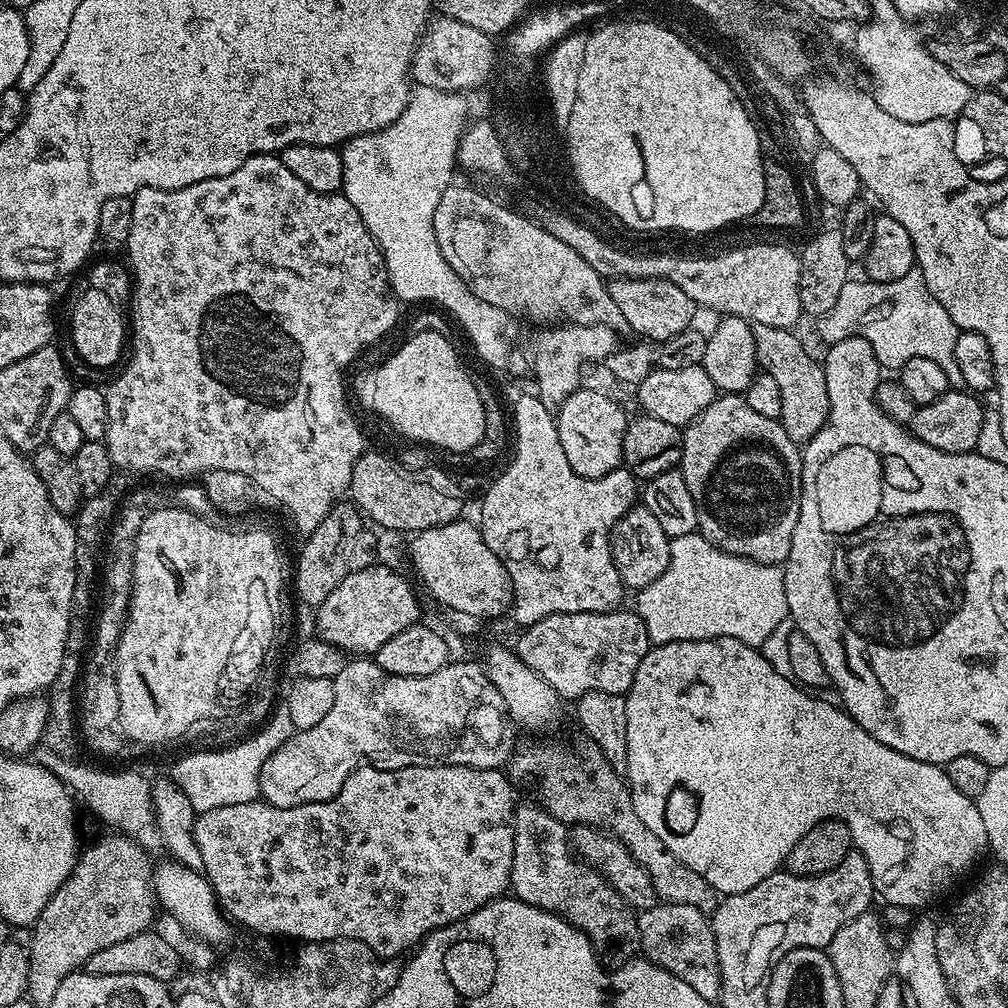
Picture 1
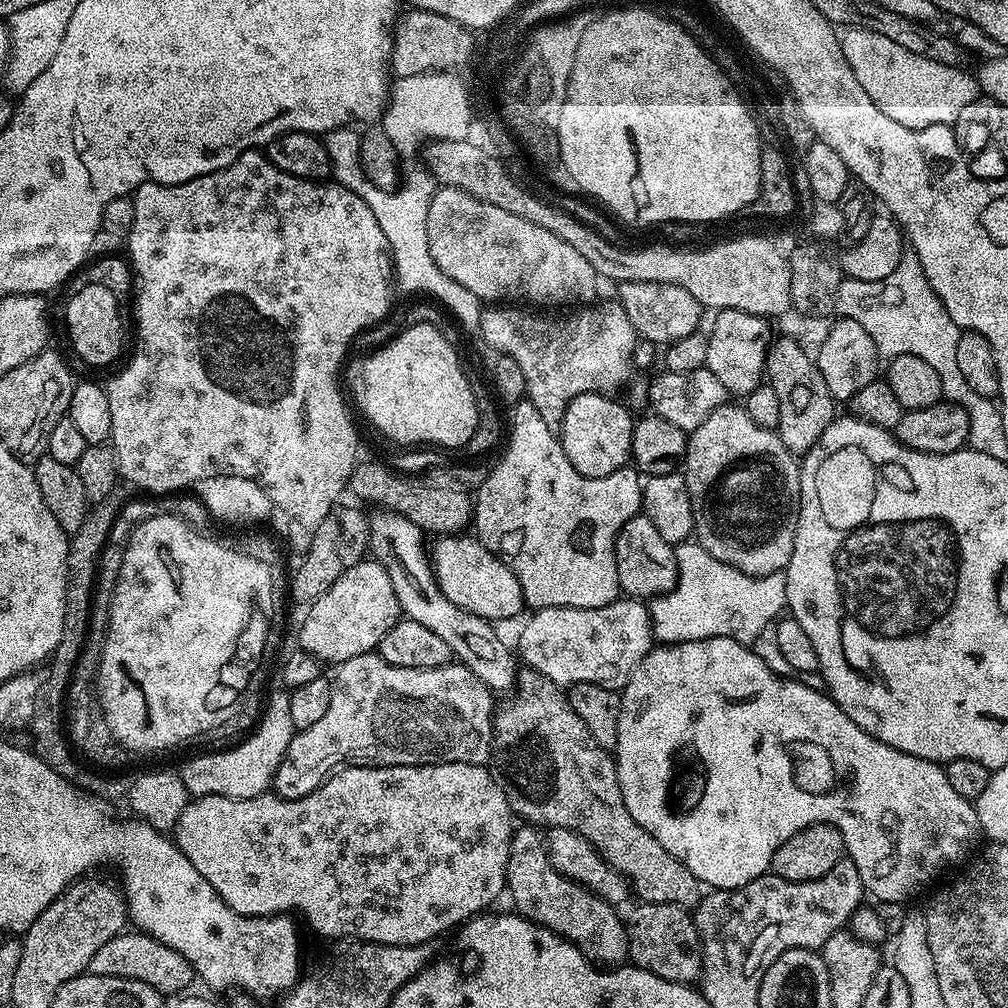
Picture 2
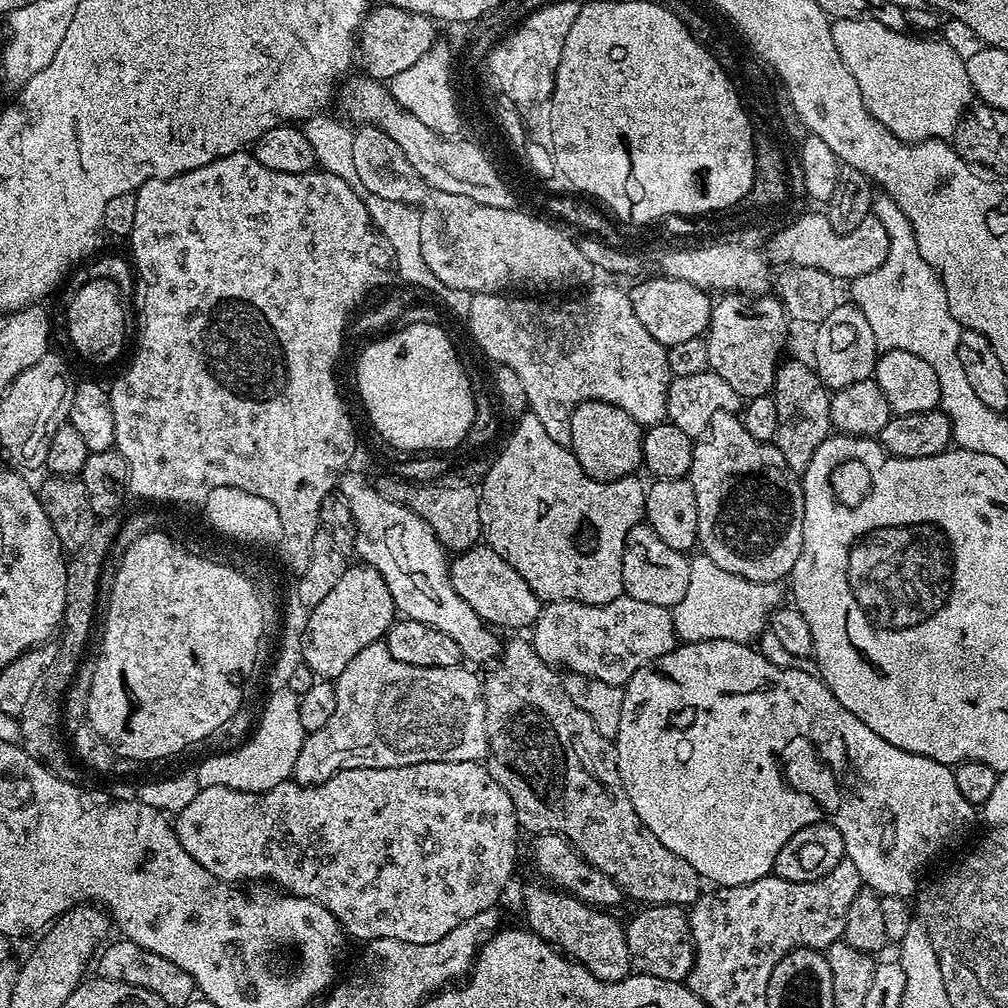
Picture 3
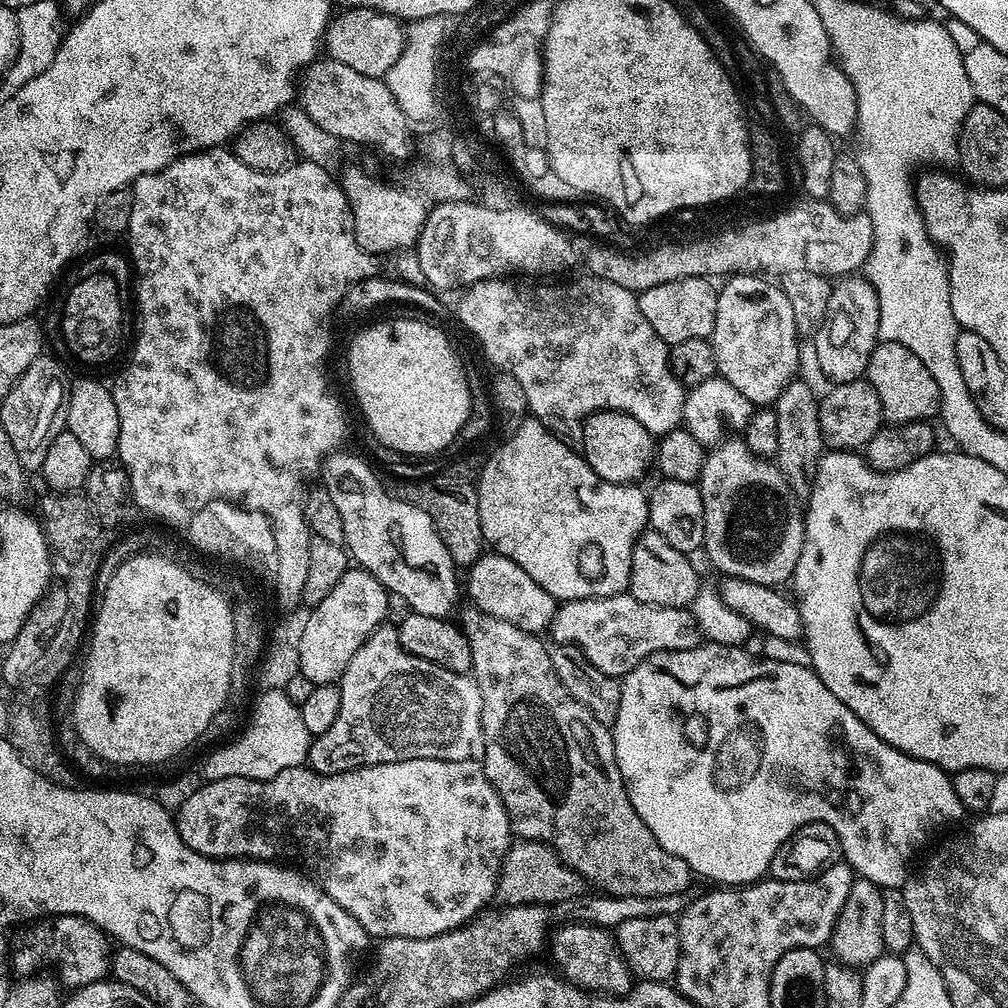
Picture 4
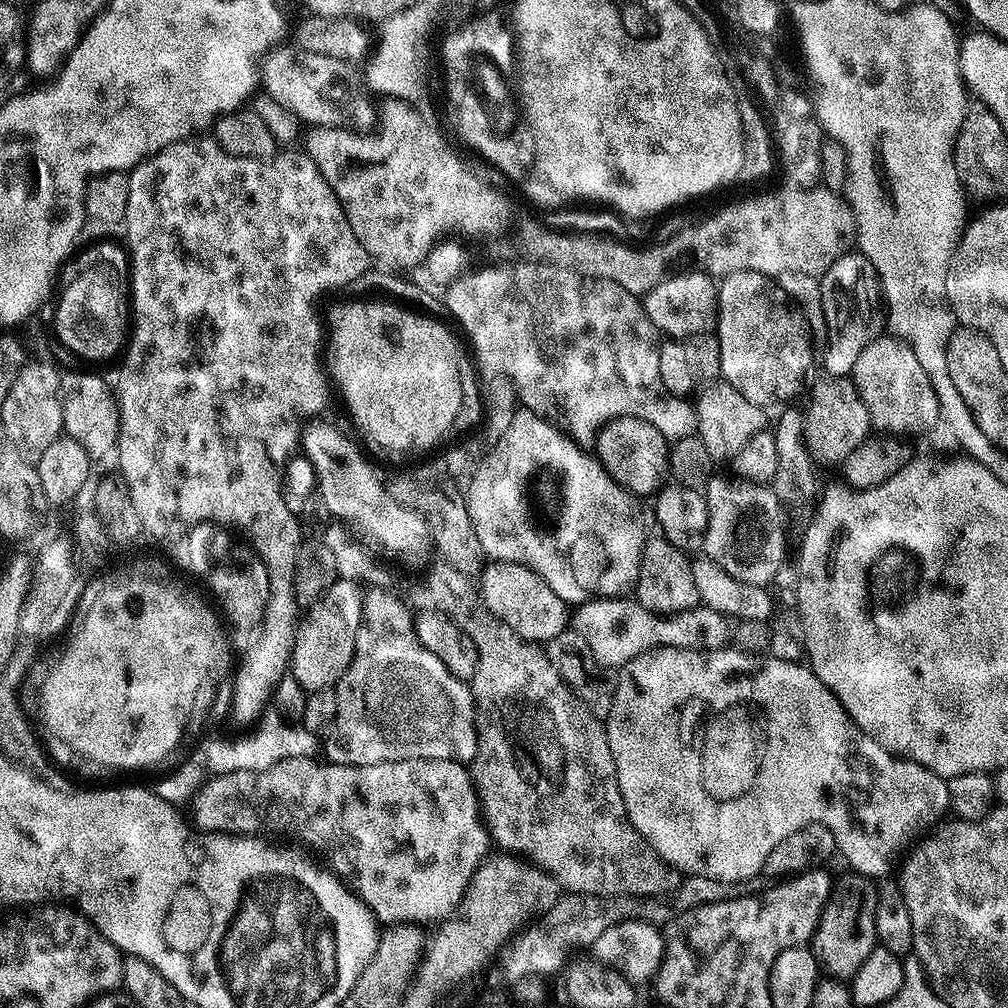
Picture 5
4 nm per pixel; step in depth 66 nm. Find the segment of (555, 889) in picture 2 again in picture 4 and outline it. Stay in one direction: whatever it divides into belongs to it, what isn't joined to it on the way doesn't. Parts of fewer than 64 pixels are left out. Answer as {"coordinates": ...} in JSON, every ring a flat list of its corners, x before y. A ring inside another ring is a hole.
{"coordinates":[[564,922,559,927,557,932,555,929,551,933,550,944,552,940,552,956,560,963,563,979,606,996,624,996,633,988,634,977,628,971,628,964,616,946,616,937,609,929,583,922]]}

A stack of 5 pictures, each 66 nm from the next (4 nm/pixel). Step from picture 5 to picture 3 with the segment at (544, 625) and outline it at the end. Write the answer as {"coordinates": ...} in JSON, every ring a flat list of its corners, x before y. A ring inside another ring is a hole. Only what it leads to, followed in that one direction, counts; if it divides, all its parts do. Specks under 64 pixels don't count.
{"coordinates":[[483,542,475,548,455,553,451,557,448,573,458,598,470,605,470,610,474,610,474,614,478,614,485,625,501,624,504,628,531,629,540,616,541,597,530,590,526,578,522,578,522,574,514,570,510,562,506,562,503,556,496,553,495,548,490,548]]}

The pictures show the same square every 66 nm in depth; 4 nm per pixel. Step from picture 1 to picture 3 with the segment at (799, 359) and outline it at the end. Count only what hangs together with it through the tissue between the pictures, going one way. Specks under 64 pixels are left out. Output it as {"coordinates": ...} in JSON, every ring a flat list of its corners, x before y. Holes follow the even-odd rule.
{"coordinates":[[787,360,777,367,770,393,774,398,774,406,778,406,778,430,774,443,778,450,782,450,782,458,786,458,789,470,803,474,810,458,814,456,814,450,818,450,821,442,833,431,830,418,832,397,811,363]]}

